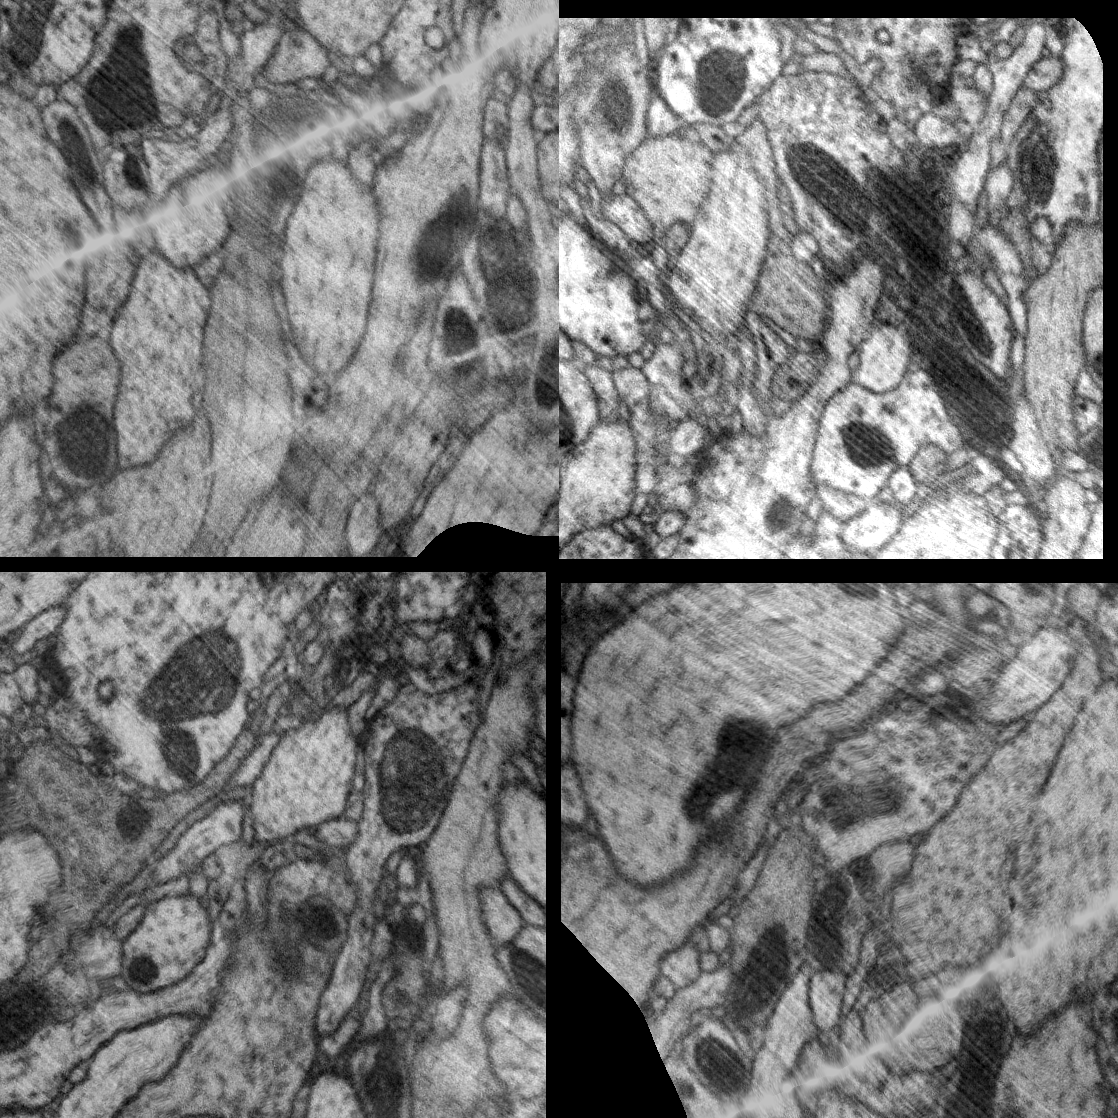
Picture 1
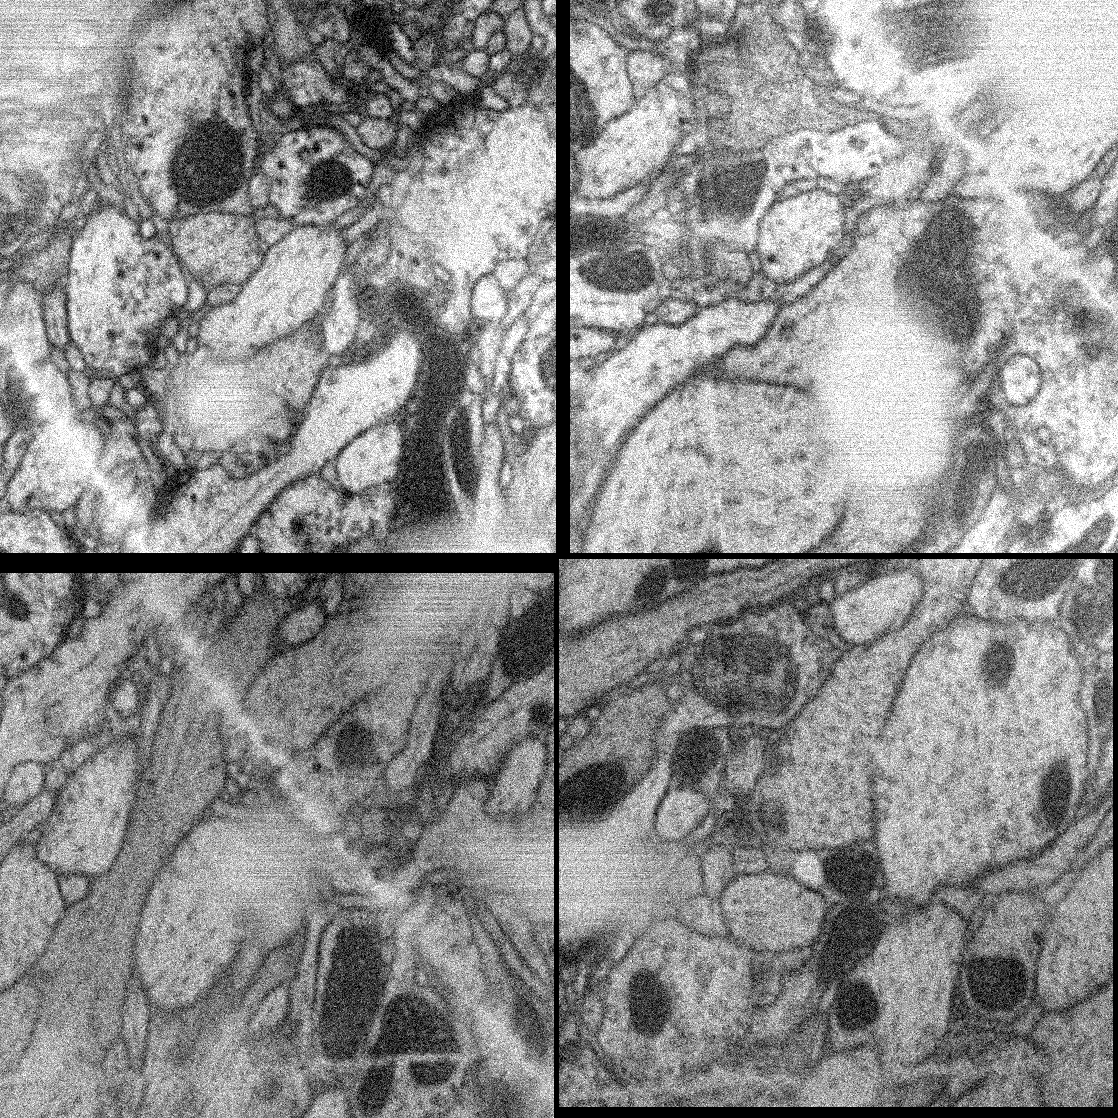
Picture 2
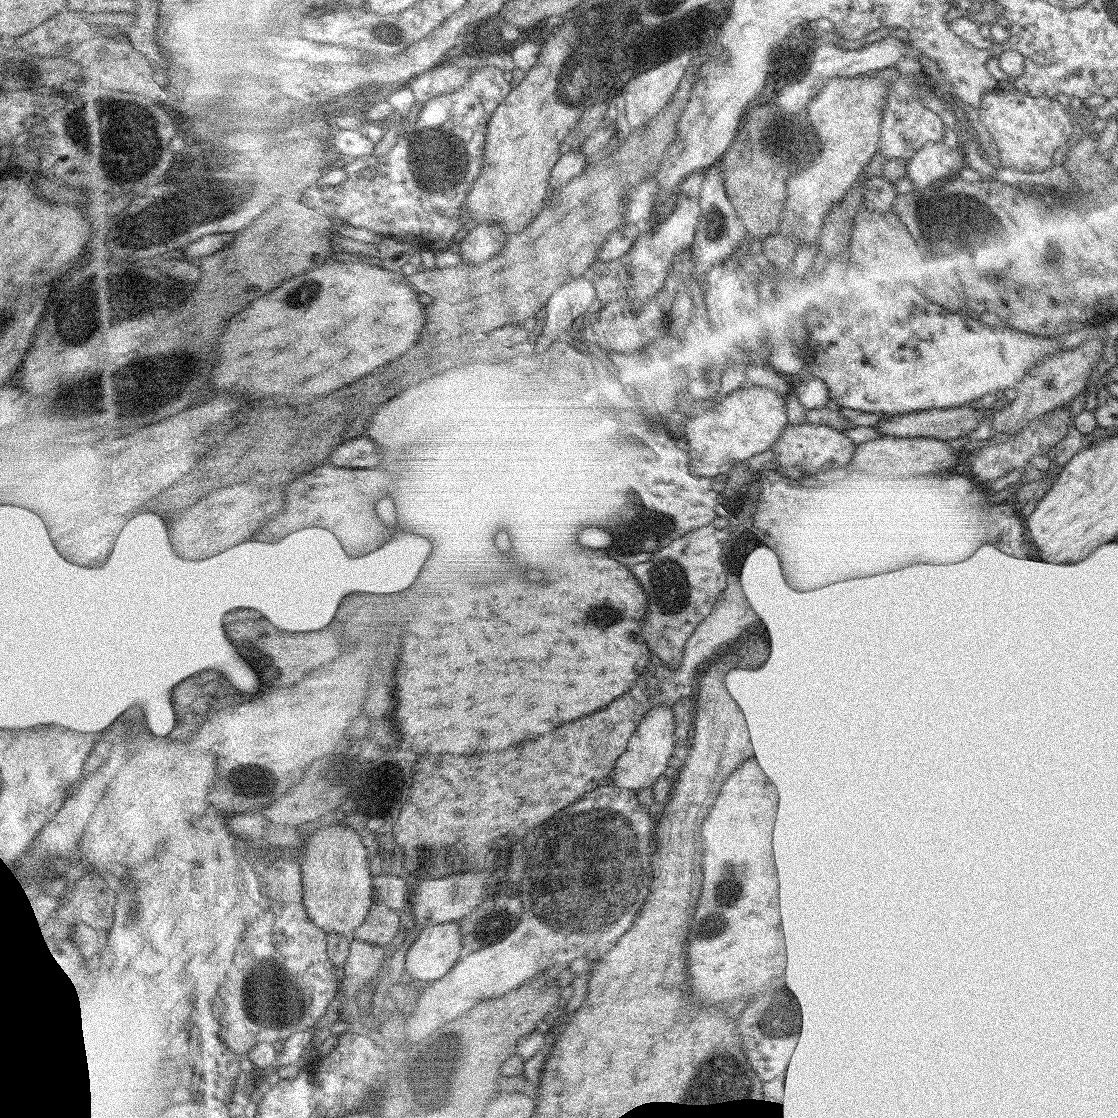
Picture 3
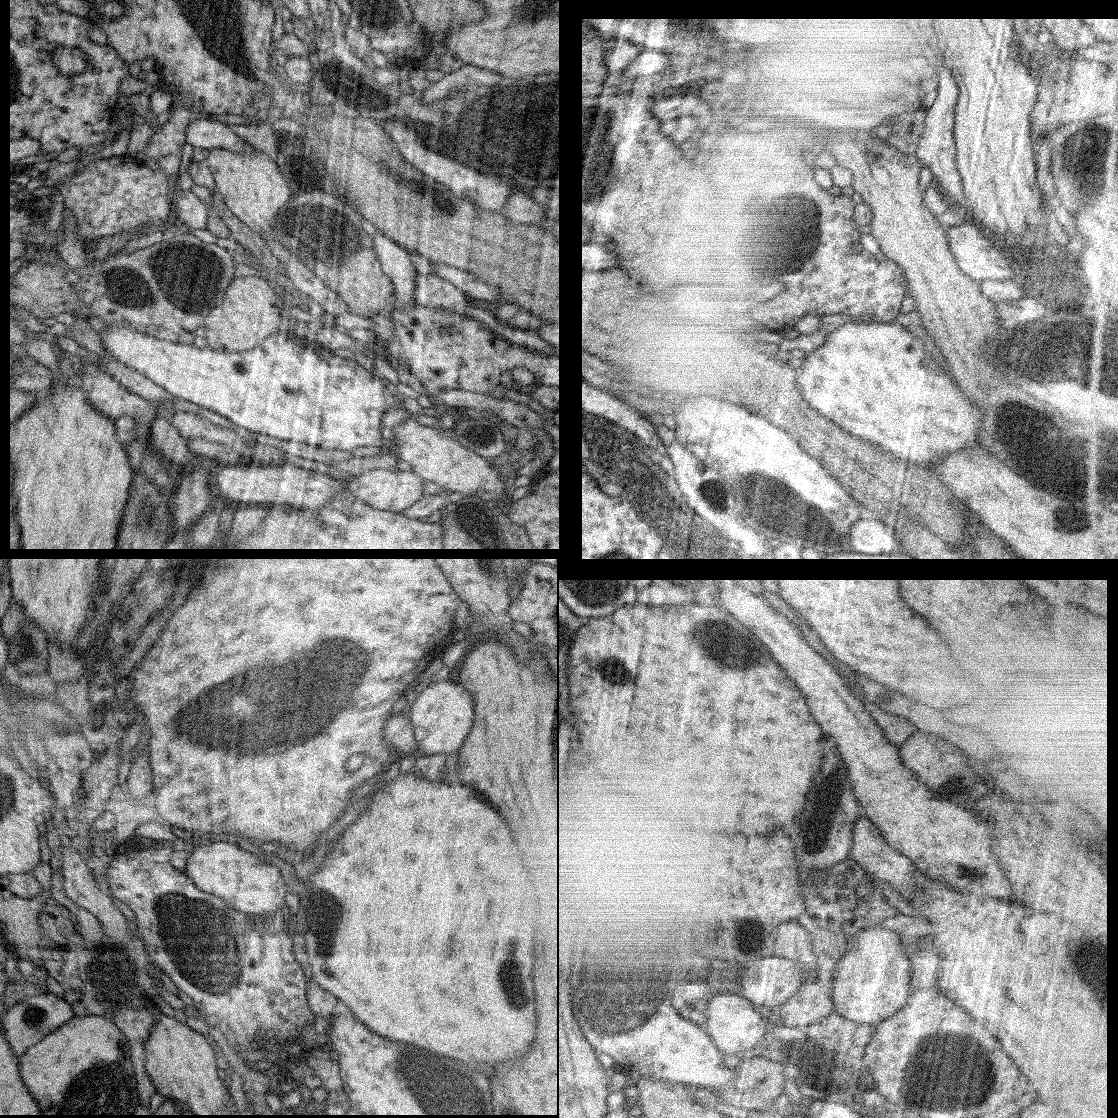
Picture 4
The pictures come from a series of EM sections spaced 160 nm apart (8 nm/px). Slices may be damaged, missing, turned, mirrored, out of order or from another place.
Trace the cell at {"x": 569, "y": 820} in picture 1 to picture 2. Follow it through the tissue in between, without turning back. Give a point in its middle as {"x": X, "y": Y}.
{"x": 604, "y": 402}

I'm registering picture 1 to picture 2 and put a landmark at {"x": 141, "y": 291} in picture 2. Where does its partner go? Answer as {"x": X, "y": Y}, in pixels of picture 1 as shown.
{"x": 610, "y": 250}

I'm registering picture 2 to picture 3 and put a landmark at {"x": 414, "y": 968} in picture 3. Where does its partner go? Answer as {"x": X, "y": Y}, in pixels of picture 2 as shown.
{"x": 674, "y": 822}

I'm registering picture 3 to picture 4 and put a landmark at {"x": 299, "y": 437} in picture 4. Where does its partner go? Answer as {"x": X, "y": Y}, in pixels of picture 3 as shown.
{"x": 908, "y": 400}

